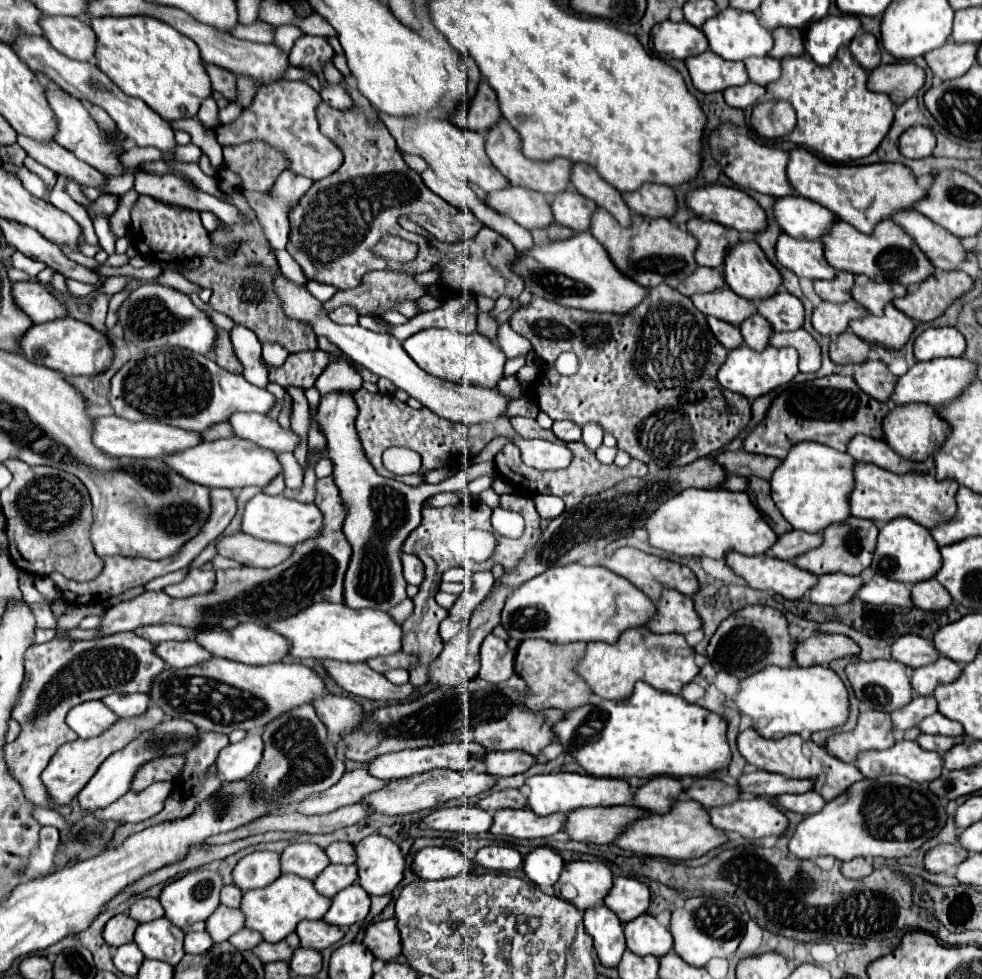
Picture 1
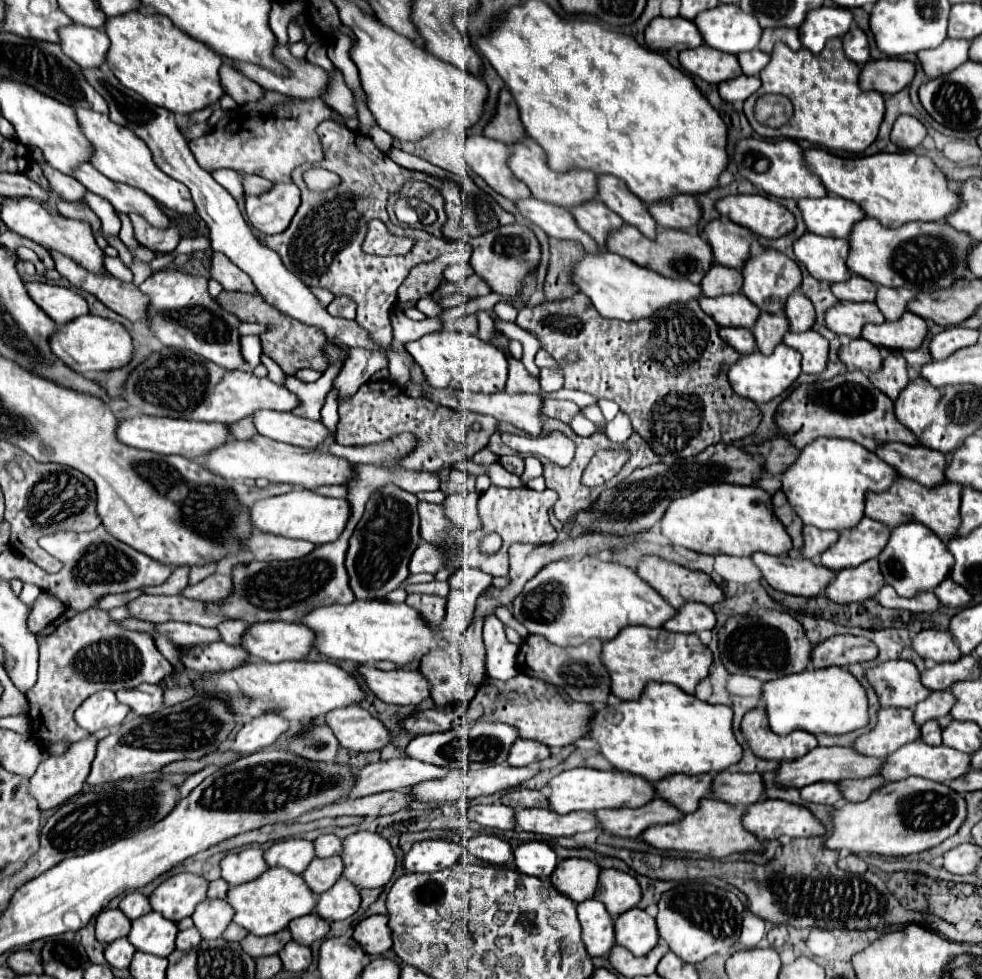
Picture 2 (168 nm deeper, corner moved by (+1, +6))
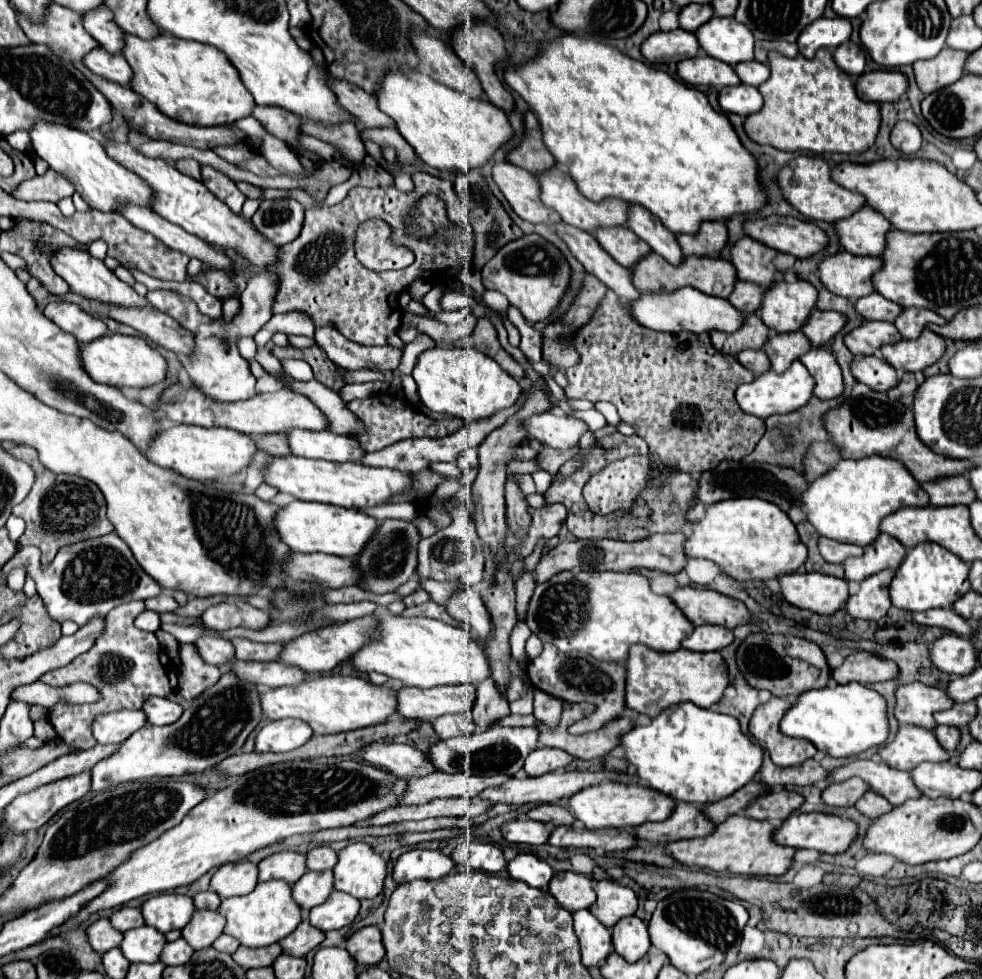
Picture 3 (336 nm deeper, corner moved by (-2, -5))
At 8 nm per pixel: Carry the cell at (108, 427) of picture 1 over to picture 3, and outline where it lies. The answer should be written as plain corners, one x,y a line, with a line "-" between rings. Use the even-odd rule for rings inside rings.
174,425
168,429
162,429
146,451
142,451
148,461
154,461
156,465
162,465
166,469
176,469
184,477
192,479
214,479
220,475
232,475
246,469
252,461
252,455
256,453
254,439
232,431
224,427
194,427
194,425

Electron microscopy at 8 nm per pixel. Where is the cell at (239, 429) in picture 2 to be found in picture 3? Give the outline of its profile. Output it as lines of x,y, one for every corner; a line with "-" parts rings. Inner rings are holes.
280,433
280,435
260,435
256,439
256,449
258,451
266,451
268,455
290,455
290,449
288,449
288,443
286,443
286,437

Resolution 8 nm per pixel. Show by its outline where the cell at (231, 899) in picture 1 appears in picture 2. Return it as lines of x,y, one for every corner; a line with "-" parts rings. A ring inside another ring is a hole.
223,878
213,880
213,882
209,882
207,898
225,898
227,896
227,890
229,890
229,884

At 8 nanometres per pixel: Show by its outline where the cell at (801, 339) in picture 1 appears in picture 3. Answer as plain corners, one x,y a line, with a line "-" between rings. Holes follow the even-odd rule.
812,347
808,353
800,357
800,361
806,365
806,369
816,381
814,395
818,399
836,399
842,393
844,389
842,371
832,351
822,349
822,347

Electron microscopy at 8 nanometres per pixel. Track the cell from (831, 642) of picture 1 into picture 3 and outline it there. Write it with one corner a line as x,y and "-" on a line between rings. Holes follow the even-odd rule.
866,651
848,655
840,667
830,671
830,677
836,683
858,681
864,685
876,683
876,681
888,681
888,679
894,679
896,675
898,675
898,667
894,661
882,659
882,657
866,653

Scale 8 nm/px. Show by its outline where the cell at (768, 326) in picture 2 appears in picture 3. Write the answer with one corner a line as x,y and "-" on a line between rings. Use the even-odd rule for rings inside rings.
802,331
774,333
768,337
762,349
768,353
772,369
776,373
784,373
794,359
798,359
800,355
804,355
810,349
810,343

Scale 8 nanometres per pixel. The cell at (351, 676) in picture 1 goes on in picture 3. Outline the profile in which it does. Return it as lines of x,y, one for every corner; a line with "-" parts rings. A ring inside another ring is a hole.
438,685
430,689
400,687
396,701
396,711
402,717
432,721
440,715
472,711
476,693
474,685

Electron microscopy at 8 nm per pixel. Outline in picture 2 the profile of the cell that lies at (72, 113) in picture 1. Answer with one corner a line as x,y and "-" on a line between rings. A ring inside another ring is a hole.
79,110
77,112
77,118
79,118
79,126
83,130
83,134
89,138
89,142
93,144
93,158
91,158
91,164
103,172
107,178
115,180
115,182
123,182
123,184
129,184
133,188
139,188
143,190
145,194
149,194
153,200
157,200
161,206
165,206
167,210
173,210
177,212
179,216
195,216
195,204
193,204
193,198
191,198
191,192
189,188
167,176
155,162
153,162
153,156
151,152
147,150
145,142
139,140
135,134
131,134
131,130
123,128
123,126
117,126
115,122
109,120
107,114
99,114
95,110

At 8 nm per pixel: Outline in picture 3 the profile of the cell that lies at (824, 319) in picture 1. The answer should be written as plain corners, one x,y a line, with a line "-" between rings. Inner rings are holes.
868,319
844,335
844,343
854,355
874,355
874,351
882,343
896,343
900,339
902,335
894,327
894,323
868,321

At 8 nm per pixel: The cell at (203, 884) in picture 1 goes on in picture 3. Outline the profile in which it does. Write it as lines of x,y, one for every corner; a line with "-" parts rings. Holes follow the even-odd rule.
160,893
150,897
142,905
146,925
156,927
160,933
184,929
194,911
194,901
188,895
180,893

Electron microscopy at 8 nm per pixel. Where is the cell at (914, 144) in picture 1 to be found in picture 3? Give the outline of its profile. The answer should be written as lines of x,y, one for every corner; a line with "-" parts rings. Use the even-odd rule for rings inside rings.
898,121
898,125
894,125
892,129
890,139
892,139
892,145
904,155
914,155
922,145
920,129
908,121

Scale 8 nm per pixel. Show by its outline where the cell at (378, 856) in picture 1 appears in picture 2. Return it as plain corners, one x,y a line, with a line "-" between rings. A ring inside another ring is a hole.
355,832
343,840
343,878
357,888
381,888
395,870
389,842
375,832

